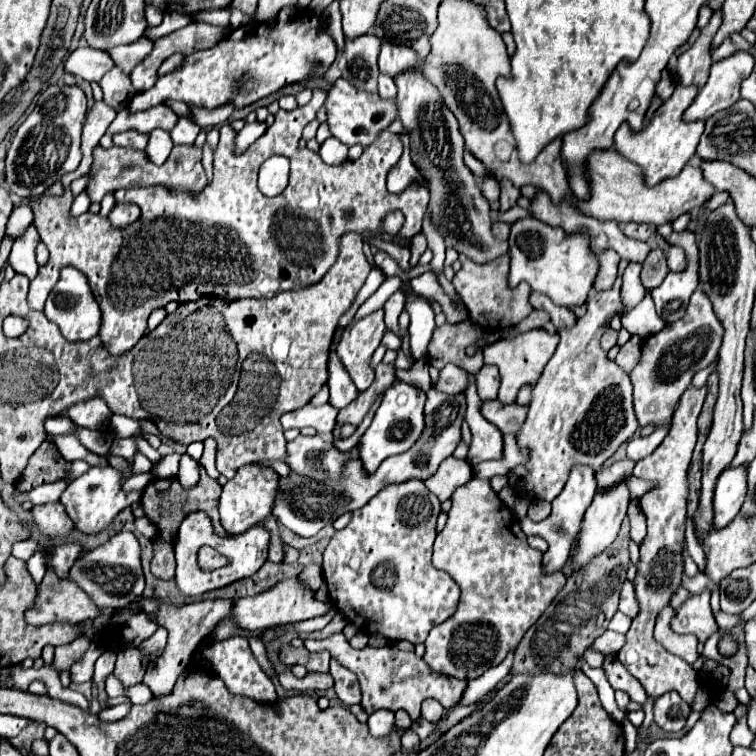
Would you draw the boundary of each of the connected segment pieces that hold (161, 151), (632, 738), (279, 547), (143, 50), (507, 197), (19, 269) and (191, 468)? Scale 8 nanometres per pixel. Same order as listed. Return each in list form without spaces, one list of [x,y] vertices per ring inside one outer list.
[[[154,129],[154,131],[150,133],[150,137],[148,137],[148,145],[146,145],[144,153],[146,153],[146,157],[148,157],[152,163],[162,165],[162,163],[168,159],[168,155],[170,155],[170,151],[172,151],[172,145],[174,145],[174,143],[172,143],[168,131]]]
[[[626,719],[624,721],[624,741],[626,741],[626,751],[628,753],[632,753],[634,751],[634,747],[636,747],[636,727]]]
[[[272,517],[268,521],[264,521],[264,525],[268,525],[268,529],[272,529],[272,549],[270,549],[268,559],[274,563],[280,563],[280,561],[284,561],[284,541],[280,537],[280,529],[278,529],[276,521],[272,521]]]
[[[140,39],[128,47],[112,47],[112,49],[106,49],[104,53],[108,53],[112,57],[112,61],[116,65],[120,65],[120,69],[134,69],[150,51],[152,51],[154,43],[148,41],[148,39]]]
[[[500,179],[498,185],[500,185],[500,211],[508,211],[510,207],[516,205],[516,199],[520,197],[520,191],[508,179]]]
[[[32,225],[22,239],[14,241],[12,253],[8,257],[8,263],[12,265],[12,269],[20,275],[26,275],[28,279],[34,279],[36,273],[38,273],[38,263],[36,263],[36,255],[34,255],[34,249],[36,249],[38,241],[40,241],[38,231]]]
[[[186,453],[182,455],[182,461],[180,461],[180,471],[178,471],[178,481],[180,481],[180,485],[184,487],[184,489],[192,489],[194,485],[196,485],[196,481],[198,481],[198,463],[196,461],[192,461]]]

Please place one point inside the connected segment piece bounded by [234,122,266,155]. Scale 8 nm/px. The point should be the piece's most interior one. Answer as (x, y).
(251, 132)

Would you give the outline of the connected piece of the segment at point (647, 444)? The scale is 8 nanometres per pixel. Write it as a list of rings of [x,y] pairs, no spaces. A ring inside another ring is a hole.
[[[660,425],[648,437],[632,437],[628,441],[628,449],[626,449],[628,451],[628,457],[632,461],[638,461],[638,459],[654,453],[654,449],[664,441],[664,437],[668,435],[668,431],[670,431],[670,425]]]

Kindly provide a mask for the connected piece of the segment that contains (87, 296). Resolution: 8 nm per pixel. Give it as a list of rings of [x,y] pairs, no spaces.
[[[62,267],[60,269],[60,279],[46,299],[44,315],[52,323],[58,325],[60,333],[68,341],[88,341],[88,339],[92,339],[94,335],[98,335],[100,323],[102,323],[102,313],[100,313],[100,307],[98,307],[98,303],[92,295],[92,289],[90,289],[86,277],[74,267]]]

